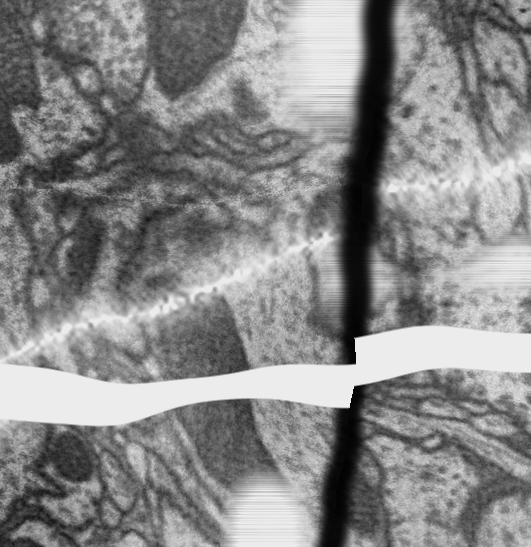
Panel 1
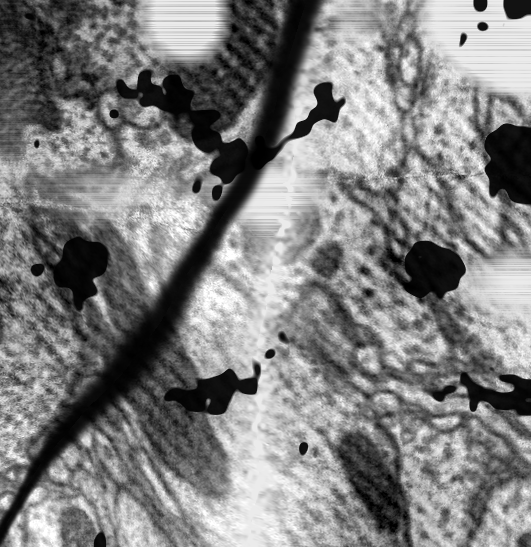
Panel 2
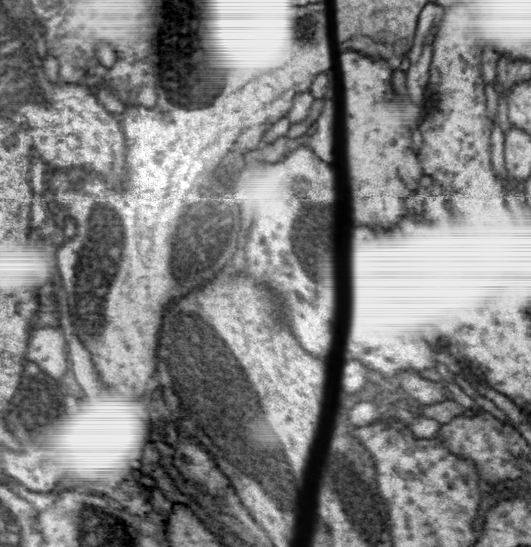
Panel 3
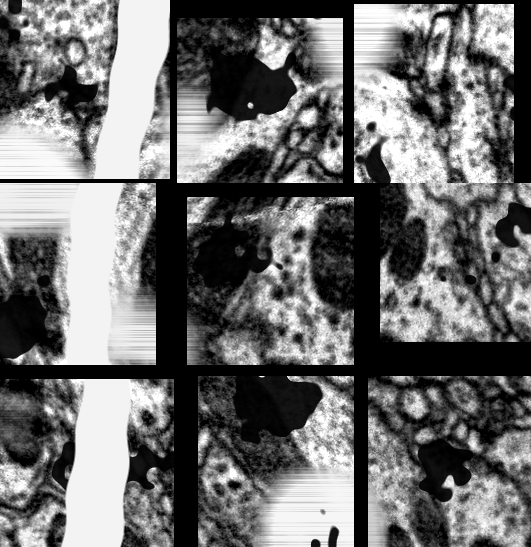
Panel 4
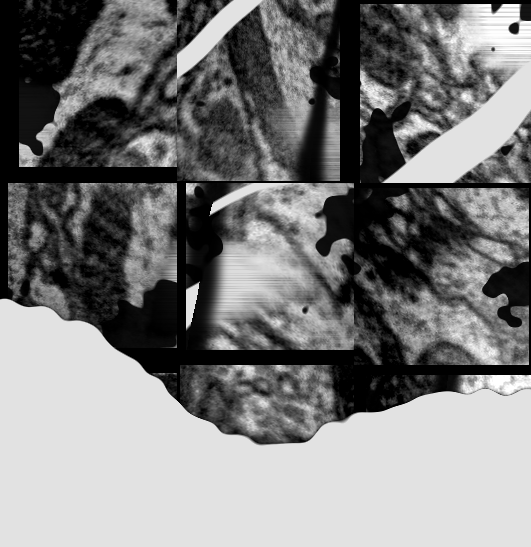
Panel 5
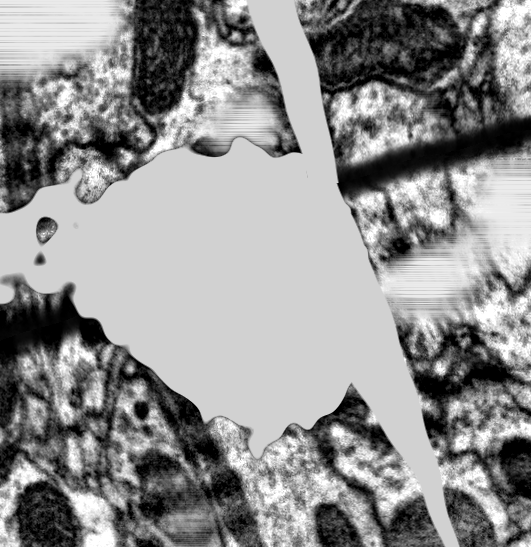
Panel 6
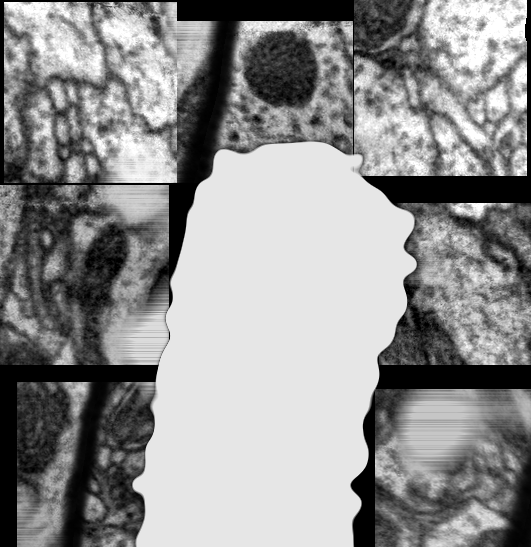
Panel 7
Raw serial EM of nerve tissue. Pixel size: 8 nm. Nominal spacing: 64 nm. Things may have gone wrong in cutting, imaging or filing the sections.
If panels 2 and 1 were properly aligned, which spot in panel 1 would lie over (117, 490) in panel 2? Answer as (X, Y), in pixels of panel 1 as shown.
(167, 522)

